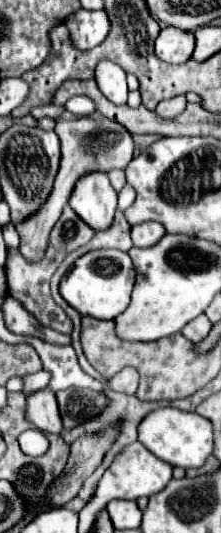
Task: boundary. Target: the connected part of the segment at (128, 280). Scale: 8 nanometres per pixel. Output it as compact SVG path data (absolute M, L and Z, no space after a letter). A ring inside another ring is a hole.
M97 249L85 253L73 263L73 269L61 279L59 291L63 299L81 315L91 315L97 319L115 319L127 309L133 285L135 269L131 257L119 249Z

